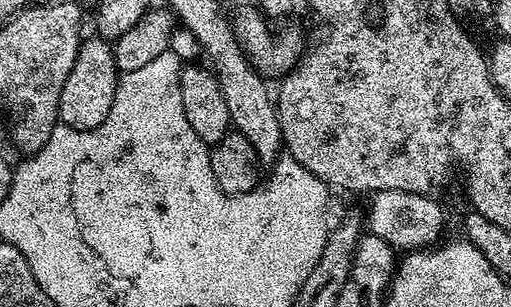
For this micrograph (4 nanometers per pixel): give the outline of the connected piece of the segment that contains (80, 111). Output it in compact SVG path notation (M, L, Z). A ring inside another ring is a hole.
M100 36L91 37L81 42L75 65L64 82L60 103L57 106L58 120L64 126L75 128L76 131L90 131L106 120L107 113L114 103L115 89L120 79L112 44Z

